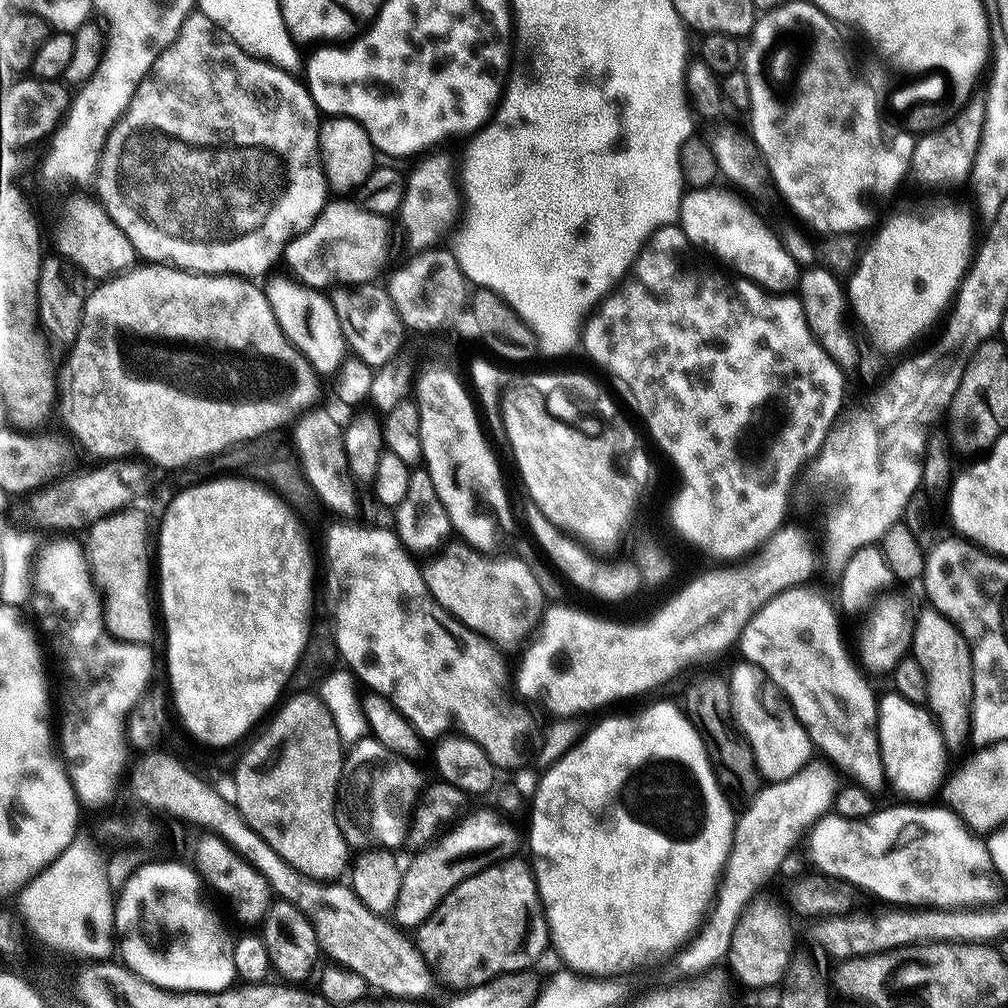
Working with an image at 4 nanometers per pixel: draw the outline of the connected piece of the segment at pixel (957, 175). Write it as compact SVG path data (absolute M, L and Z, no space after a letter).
M973 95L953 120L946 122L938 130L923 133L914 146L911 179L916 179L924 188L956 188L959 184L967 185L978 152L979 138L982 137L983 110L983 95Z

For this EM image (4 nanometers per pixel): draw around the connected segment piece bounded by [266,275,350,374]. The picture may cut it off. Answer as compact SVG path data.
M273 275L271 277L273 280L266 284L267 296L293 347L300 348L301 354L310 360L318 371L329 374L339 372L350 349L348 340L344 337L344 326L333 304L333 297L325 294L321 289L309 287L307 283L291 275L275 276Z

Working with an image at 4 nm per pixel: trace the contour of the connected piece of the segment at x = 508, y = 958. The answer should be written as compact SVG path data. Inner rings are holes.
M509 858L507 860L500 860L496 864L491 864L489 868L482 869L478 874L466 878L436 907L434 914L430 914L430 918L426 918L426 922L415 929L414 941L416 948L421 952L421 956L431 969L433 977L435 977L439 983L441 980L442 983L449 984L450 987L456 988L452 990L467 990L474 986L482 986L496 976L500 976L503 972L523 972L531 969L533 967L532 963L534 963L544 951L549 951L550 937L548 935L548 919L544 916L544 905L540 903L540 892L536 889L536 877L532 871L531 863L529 863L527 859L520 859L521 858Z

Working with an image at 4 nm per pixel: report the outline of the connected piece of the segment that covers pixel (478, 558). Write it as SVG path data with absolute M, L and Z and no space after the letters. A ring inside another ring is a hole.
M452 542L435 555L430 564L423 565L422 571L430 594L455 620L462 622L479 636L486 637L490 643L501 650L509 650L508 648L520 650L531 641L536 629L540 627L546 601L542 594L542 586L538 586L538 578L530 574L530 566L516 559L515 555L504 555L488 555L476 551L466 543Z

